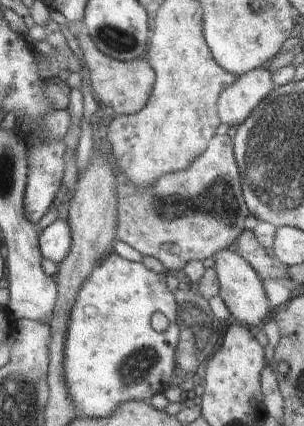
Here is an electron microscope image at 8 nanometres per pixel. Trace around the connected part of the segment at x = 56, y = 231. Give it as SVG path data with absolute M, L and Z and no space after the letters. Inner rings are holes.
M59 217L44 229L40 242L44 257L60 266L69 257L73 247L74 235L70 221Z

